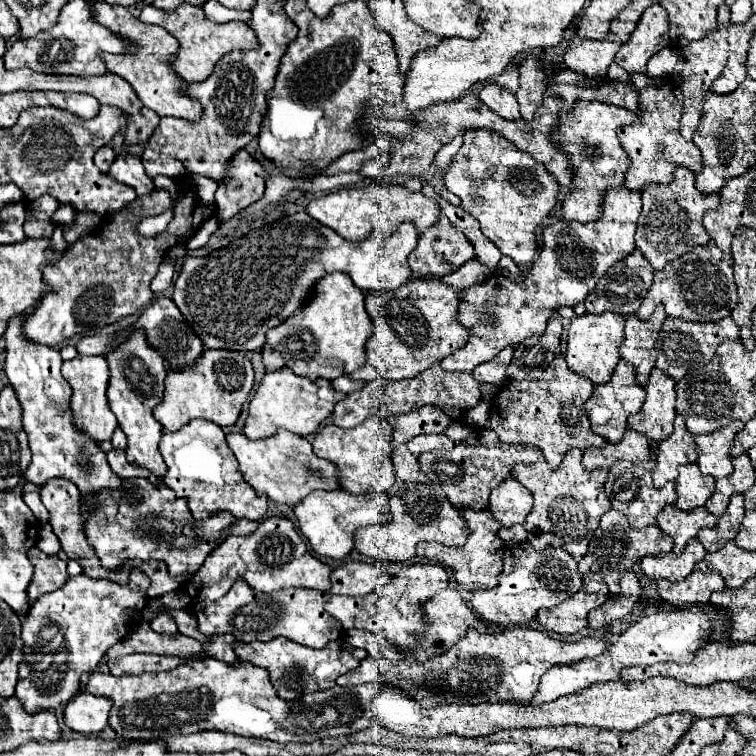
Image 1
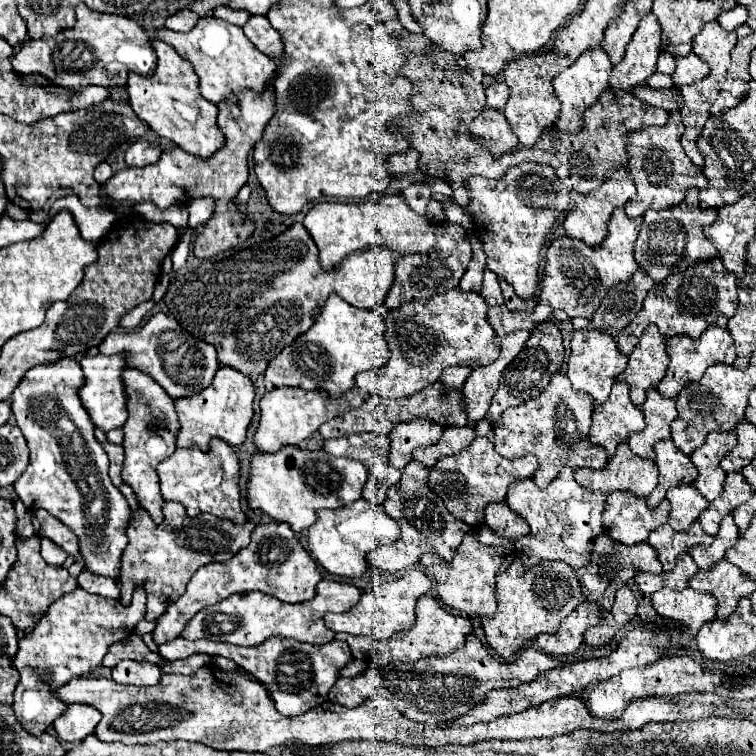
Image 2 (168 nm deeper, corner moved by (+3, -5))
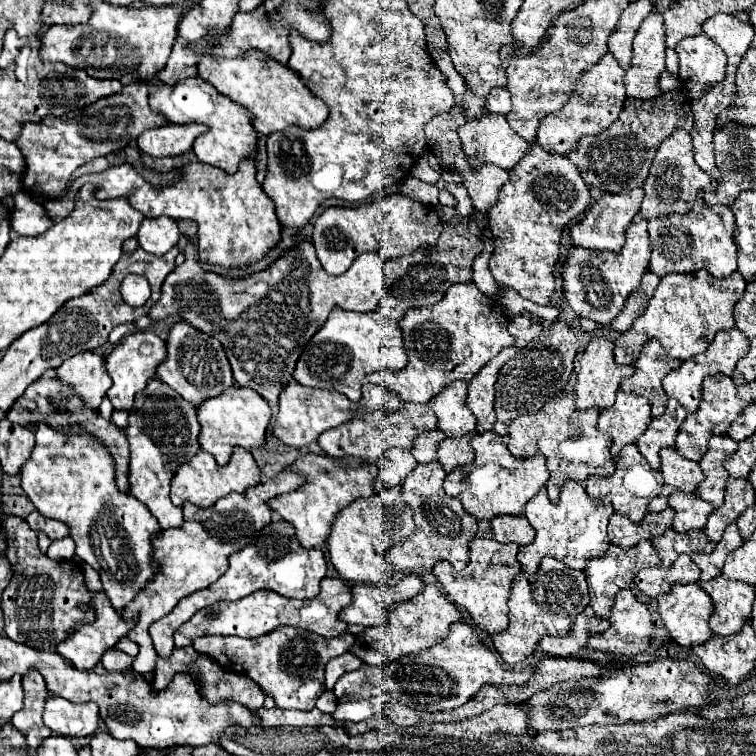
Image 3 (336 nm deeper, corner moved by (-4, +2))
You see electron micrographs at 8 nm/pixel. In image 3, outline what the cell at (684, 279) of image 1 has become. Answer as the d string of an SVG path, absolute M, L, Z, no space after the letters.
M699 269L695 273L673 273L663 277L651 301L647 303L645 313L635 319L635 325L615 341L615 361L621 365L633 363L639 357L645 341L649 341L651 337L659 339L669 357L681 361L703 353L717 331L735 327L733 307L743 297L745 287L747 281L743 281L743 275L739 271L721 279L707 273L707 269Z

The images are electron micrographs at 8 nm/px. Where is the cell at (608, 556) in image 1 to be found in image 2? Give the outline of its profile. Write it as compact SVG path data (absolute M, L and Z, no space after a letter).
M602 534L602 536L598 536L598 540L594 544L590 566L576 570L576 576L580 580L584 598L598 604L602 612L608 612L614 604L616 590L622 588L624 584L628 584L638 572L656 572L656 574L662 572L662 564L656 558L656 550L646 542L634 544L632 548L624 548L624 544L616 544L614 540L608 540L608 536Z

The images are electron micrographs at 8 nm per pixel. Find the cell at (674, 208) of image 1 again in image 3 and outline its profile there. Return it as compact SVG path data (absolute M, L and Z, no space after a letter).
M699 197L693 209L685 215L659 217L659 221L649 221L649 269L659 277L669 273L691 273L695 269L707 269L715 277L727 277L737 271L737 247L733 243L733 231L735 217L731 209L725 205L707 207Z

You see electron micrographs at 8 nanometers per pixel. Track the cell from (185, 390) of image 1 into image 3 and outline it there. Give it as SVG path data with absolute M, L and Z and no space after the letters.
M233 383L231 389L227 389L227 393L221 393L219 397L209 397L207 401L203 401L203 405L199 405L197 409L197 417L201 425L201 431L199 431L201 449L211 453L219 465L225 465L235 445L253 449L265 443L265 431L271 419L271 409L267 401L259 397L259 393Z

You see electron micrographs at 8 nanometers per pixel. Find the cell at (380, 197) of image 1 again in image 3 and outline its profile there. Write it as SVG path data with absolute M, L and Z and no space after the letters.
M393 193L359 207L327 207L315 221L313 243L323 269L329 275L341 275L365 251L383 247L383 251L387 251L387 259L411 255L421 245L433 245L441 229L443 223L435 207L413 201L401 193Z

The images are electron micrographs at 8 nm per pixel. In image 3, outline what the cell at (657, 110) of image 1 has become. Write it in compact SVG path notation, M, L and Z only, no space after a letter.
M675 129L675 133L671 133L671 137L665 137L663 145L659 145L643 189L645 189L645 201L639 209L639 213L635 215L635 221L655 219L659 215L671 215L671 213L683 215L693 207L697 191L701 191L701 189L715 191L717 181L711 175L707 175L705 171L701 171L697 167L697 163L693 161L691 135L685 129Z

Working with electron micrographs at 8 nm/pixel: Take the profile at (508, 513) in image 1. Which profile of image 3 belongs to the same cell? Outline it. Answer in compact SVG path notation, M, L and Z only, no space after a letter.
M493 517L491 519L491 529L493 529L493 539L499 543L531 543L535 537L535 529L529 525L525 517Z

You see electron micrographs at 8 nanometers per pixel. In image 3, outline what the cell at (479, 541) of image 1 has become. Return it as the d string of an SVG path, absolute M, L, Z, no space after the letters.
M475 537L469 545L469 563L463 571L453 571L447 561L437 561L433 567L433 575L443 585L443 595L451 603L467 609L477 627L489 633L499 633L501 629L507 629L509 589L515 573L521 571L517 551L519 549L515 543L497 543L495 539Z

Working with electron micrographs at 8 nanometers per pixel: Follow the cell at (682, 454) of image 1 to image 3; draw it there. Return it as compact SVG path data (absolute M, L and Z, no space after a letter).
M675 447L661 449L659 455L665 485L663 491L649 503L649 511L663 511L667 507L667 497L673 493L675 487L681 487L685 493L693 493L705 477L699 463L681 457Z

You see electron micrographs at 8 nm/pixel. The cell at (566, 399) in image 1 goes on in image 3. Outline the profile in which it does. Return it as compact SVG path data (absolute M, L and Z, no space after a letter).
M569 391L559 393L543 405L539 413L521 415L507 425L509 429L509 443L507 449L515 457L531 457L533 449L545 455L549 481L547 481L547 495L551 501L557 501L561 483L565 479L585 481L589 475L611 475L615 471L613 457L611 457L611 439L605 433L597 431L597 417L599 409L577 409L575 397Z

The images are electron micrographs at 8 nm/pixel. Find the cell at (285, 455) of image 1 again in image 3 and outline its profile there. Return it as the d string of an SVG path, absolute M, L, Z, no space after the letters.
M315 453L301 455L293 463L293 469L301 477L305 477L305 485L293 493L271 499L269 505L275 513L279 513L285 521L289 521L295 527L297 539L303 547L323 545L331 531L335 513L343 509L345 505L349 505L351 501L355 501L357 497L371 497L375 493L375 481L379 479L377 463L367 463L367 465L361 465L359 469L349 469L331 455L315 455Z

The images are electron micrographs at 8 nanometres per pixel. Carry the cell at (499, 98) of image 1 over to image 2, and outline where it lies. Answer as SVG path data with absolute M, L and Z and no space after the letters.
M492 108L482 110L482 114L468 124L468 136L496 158L518 148L516 136L508 130L508 120L504 120L502 112L492 112Z

